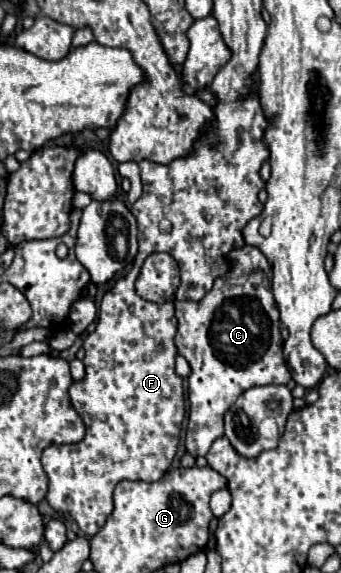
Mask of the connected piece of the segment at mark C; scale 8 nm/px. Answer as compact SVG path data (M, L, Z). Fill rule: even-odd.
M249 245L233 251L231 259L235 259L235 267L227 277L215 279L213 289L201 301L175 303L179 321L175 345L191 365L191 375L187 379L189 429L185 445L193 457L207 455L211 443L223 437L223 415L245 389L257 385L287 385L291 381L289 367L283 359L281 323L271 293L271 281L265 279L263 271L249 271L253 255L261 255L257 251L259 249ZM243 275L249 277L243 279Z

